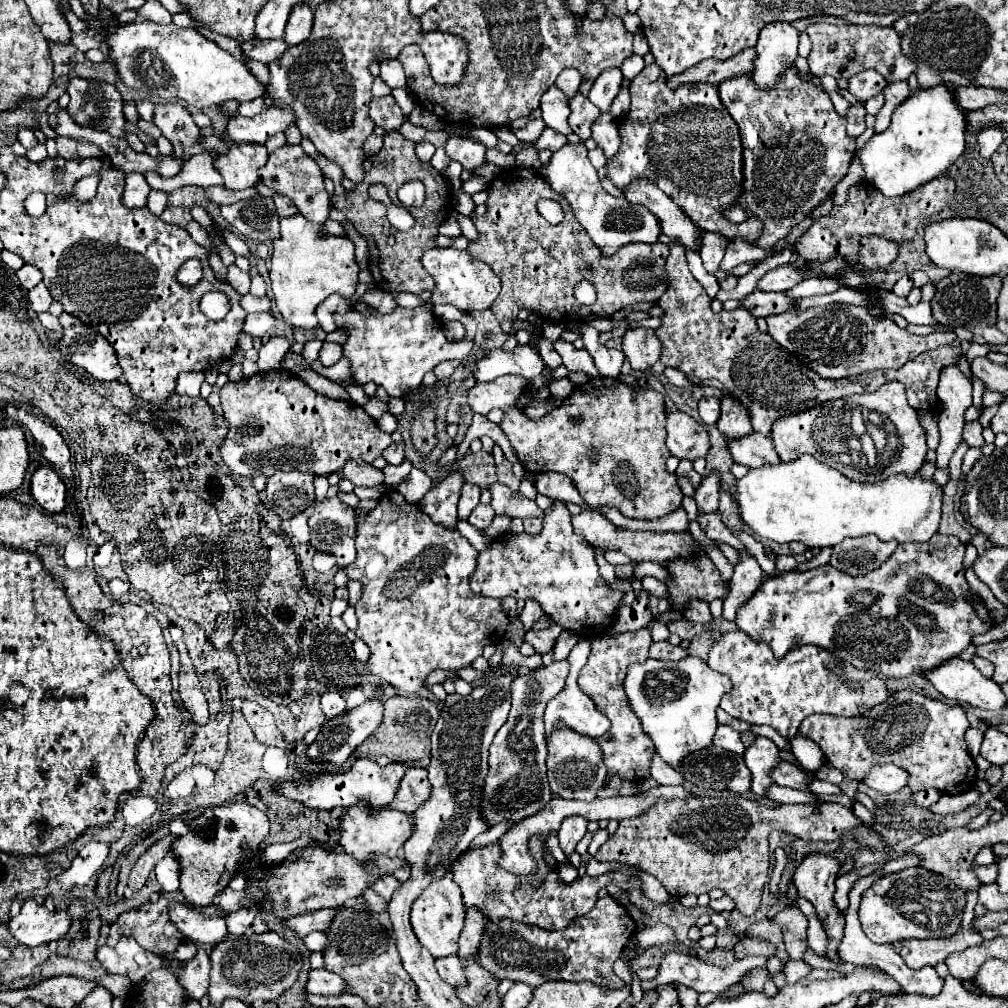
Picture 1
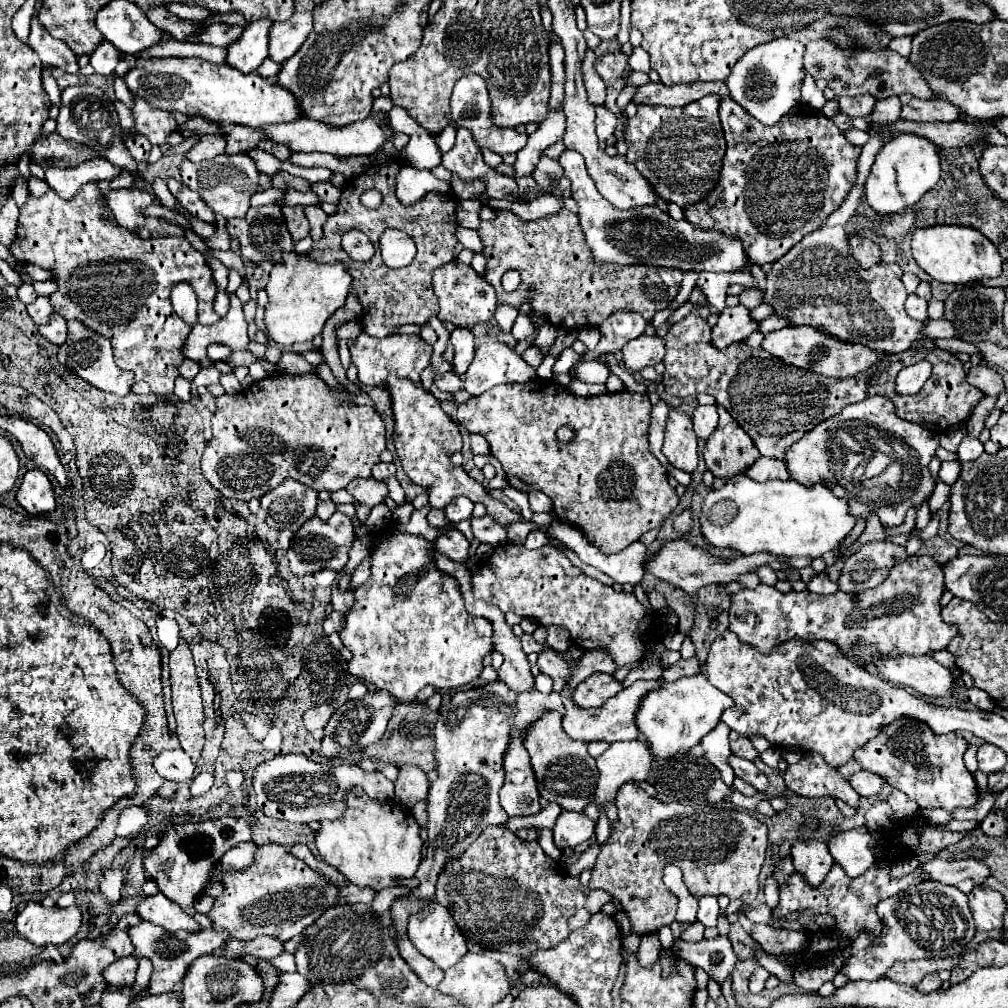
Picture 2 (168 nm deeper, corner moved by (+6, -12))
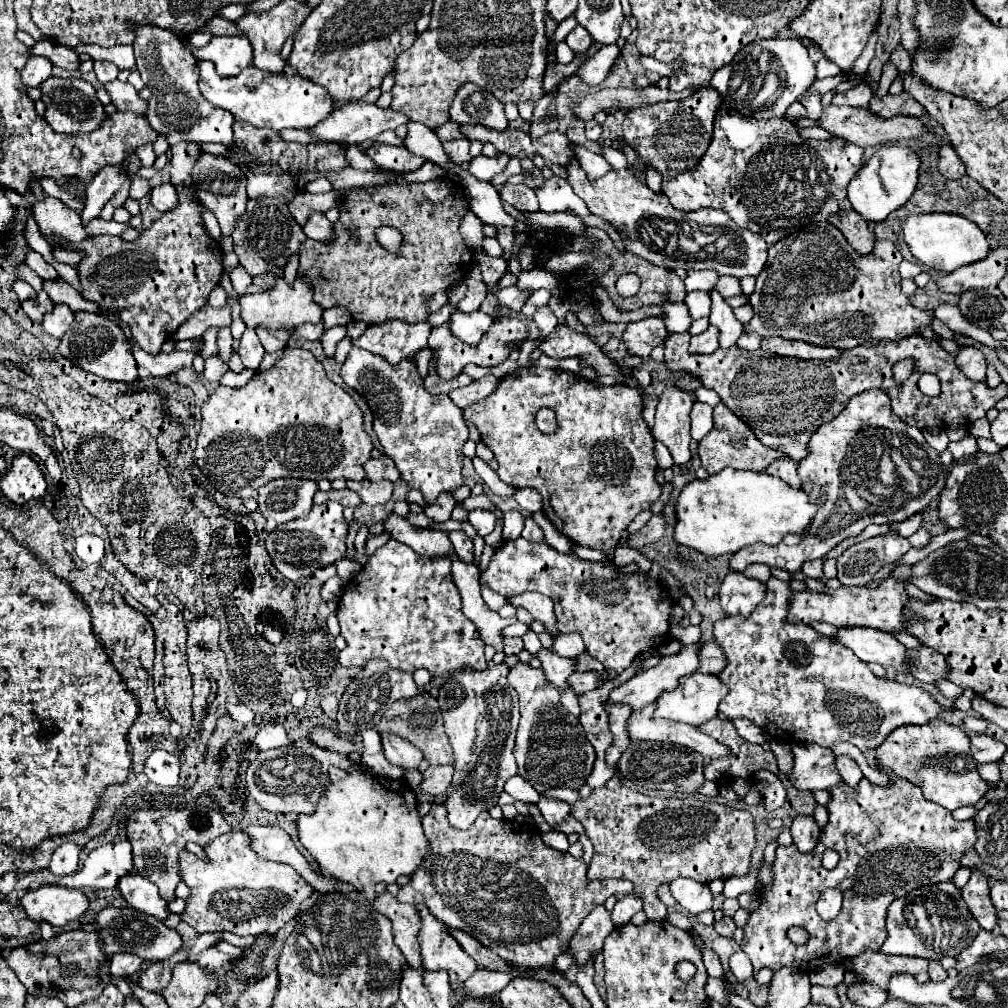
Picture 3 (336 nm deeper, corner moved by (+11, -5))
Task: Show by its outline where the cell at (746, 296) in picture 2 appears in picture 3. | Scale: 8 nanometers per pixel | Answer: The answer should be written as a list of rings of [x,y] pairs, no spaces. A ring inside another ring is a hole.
[[[721,276],[719,282],[715,284],[715,290],[723,296],[723,298],[729,298],[729,296],[741,296],[741,286],[739,286],[739,280],[735,280],[733,276]]]

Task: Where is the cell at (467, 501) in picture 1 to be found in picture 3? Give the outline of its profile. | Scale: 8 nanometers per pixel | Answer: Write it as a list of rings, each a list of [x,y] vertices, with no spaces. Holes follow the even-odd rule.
[[[443,492],[433,504],[425,506],[425,514],[435,522],[447,522],[457,504],[459,502],[455,500],[455,496],[451,492]]]

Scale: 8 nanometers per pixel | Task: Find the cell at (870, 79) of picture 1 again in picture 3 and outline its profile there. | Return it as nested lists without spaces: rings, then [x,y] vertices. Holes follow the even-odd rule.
[[[859,84],[859,86],[855,86],[855,88],[847,90],[847,92],[841,92],[841,94],[837,92],[833,96],[833,104],[835,106],[859,106],[859,108],[865,108],[869,104],[871,96],[873,96],[871,86],[869,84]]]

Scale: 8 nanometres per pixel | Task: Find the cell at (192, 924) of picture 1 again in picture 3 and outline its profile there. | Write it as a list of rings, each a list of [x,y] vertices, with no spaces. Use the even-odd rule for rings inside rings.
[[[139,874],[123,876],[123,880],[121,880],[121,884],[117,884],[117,888],[131,908],[137,908],[159,920],[165,920],[171,914],[167,902],[161,900],[161,894],[157,892],[157,886]]]

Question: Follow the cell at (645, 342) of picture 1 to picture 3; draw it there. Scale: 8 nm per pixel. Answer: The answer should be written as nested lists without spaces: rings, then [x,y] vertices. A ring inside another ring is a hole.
[[[645,318],[639,322],[627,324],[627,330],[623,332],[623,344],[627,346],[629,354],[647,358],[651,350],[665,340],[667,334],[669,332],[665,330],[659,318]]]

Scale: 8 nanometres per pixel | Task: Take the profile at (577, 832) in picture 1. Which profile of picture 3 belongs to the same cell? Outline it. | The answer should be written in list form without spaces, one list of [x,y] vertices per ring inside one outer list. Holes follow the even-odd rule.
[[[541,798],[537,806],[539,806],[539,812],[543,814],[543,818],[547,820],[549,826],[557,826],[571,816],[571,806],[567,802],[561,802],[561,800]]]

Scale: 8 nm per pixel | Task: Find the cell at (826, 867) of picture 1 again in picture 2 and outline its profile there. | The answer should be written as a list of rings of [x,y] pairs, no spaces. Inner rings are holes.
[[[798,839],[792,845],[792,859],[794,859],[794,867],[800,875],[804,875],[804,879],[812,885],[818,887],[824,877],[828,875],[828,871],[832,869],[832,855],[828,851],[828,845],[824,841],[802,841]]]

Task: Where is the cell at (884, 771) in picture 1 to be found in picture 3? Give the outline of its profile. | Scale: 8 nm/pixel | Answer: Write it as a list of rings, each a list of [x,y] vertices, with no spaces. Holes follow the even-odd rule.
[[[837,756],[837,770],[843,776],[843,782],[849,784],[849,786],[857,786],[859,780],[863,778],[857,762],[847,758],[847,756]]]

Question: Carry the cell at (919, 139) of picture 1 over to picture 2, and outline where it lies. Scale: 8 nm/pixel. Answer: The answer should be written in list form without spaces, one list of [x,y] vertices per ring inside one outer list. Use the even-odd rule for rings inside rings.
[[[898,135],[892,141],[888,141],[876,155],[872,171],[864,185],[866,203],[878,215],[902,213],[904,209],[918,203],[920,197],[938,183],[938,179],[940,179],[938,147],[918,135]]]

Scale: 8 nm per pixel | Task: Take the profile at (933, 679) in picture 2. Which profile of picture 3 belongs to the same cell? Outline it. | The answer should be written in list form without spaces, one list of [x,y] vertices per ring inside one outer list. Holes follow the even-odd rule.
[[[841,628],[837,632],[837,642],[853,650],[863,662],[877,662],[883,668],[895,668],[905,674],[911,672],[907,648],[895,636],[885,636],[885,632],[873,628]]]

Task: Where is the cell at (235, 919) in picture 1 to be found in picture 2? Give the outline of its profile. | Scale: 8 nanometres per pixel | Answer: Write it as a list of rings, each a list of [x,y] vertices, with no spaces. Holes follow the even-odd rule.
[[[142,921],[138,925],[132,925],[128,929],[128,935],[135,946],[134,956],[138,959],[148,958],[154,968],[151,976],[153,985],[157,985],[158,993],[166,993],[173,989],[174,985],[182,981],[188,965],[198,959],[200,955],[206,953],[220,953],[224,941],[230,937],[228,931],[198,931],[198,933],[188,933],[188,931],[178,931],[178,933],[166,933],[162,927]],[[159,972],[159,973],[158,973]]]

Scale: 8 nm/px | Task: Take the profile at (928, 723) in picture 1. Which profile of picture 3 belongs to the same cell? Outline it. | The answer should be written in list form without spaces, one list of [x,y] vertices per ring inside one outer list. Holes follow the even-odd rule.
[[[941,718],[923,726],[895,728],[881,746],[877,746],[877,766],[891,770],[895,776],[919,786],[929,802],[935,802],[949,812],[961,806],[977,804],[989,790],[989,784],[977,774],[977,762],[971,756],[969,736],[965,730],[945,724]]]

